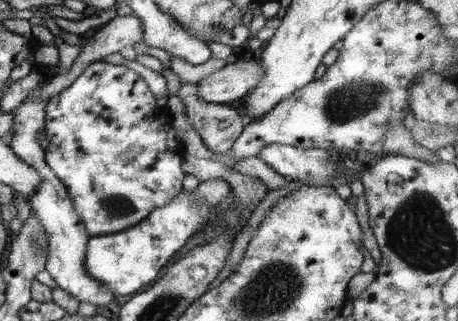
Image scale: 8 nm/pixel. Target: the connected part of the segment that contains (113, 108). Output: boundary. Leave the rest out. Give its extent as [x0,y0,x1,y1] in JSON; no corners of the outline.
[43,61,187,237]

